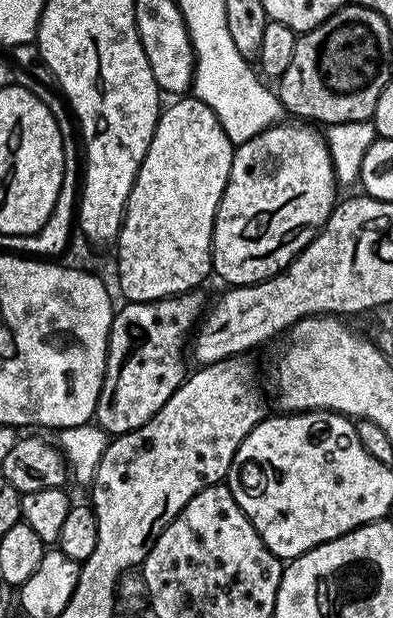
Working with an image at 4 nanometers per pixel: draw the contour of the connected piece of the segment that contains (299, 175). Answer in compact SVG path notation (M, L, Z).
M295 124L299 125L271 125L253 135L253 139L235 146L211 240L211 268L214 276L227 281L223 283L228 286L252 285L280 273L319 234L335 210L337 182L326 136L318 133L314 124Z

